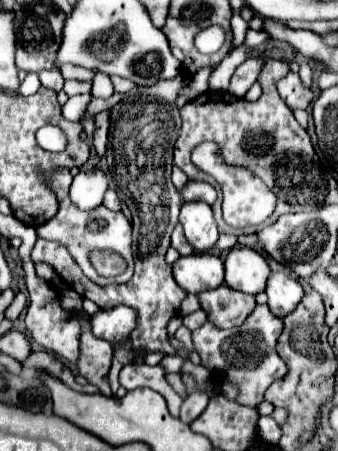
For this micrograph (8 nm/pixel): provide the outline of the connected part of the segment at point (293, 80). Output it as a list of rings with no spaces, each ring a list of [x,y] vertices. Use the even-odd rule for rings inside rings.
[[[289,72],[277,82],[277,90],[291,110],[307,110],[307,106],[313,102],[313,92],[301,84],[299,74]]]

